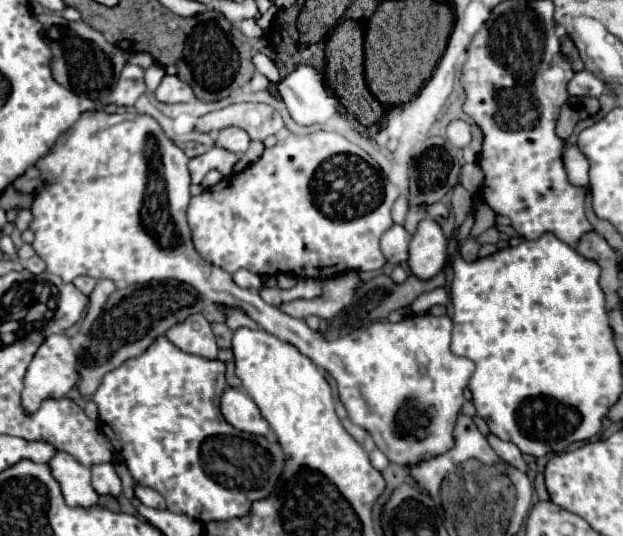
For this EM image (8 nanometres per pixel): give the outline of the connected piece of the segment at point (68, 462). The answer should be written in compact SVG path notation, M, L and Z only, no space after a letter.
M56 453L50 459L52 477L58 481L66 505L70 507L84 507L90 509L98 503L98 493L90 485L90 469L80 465L68 453Z

